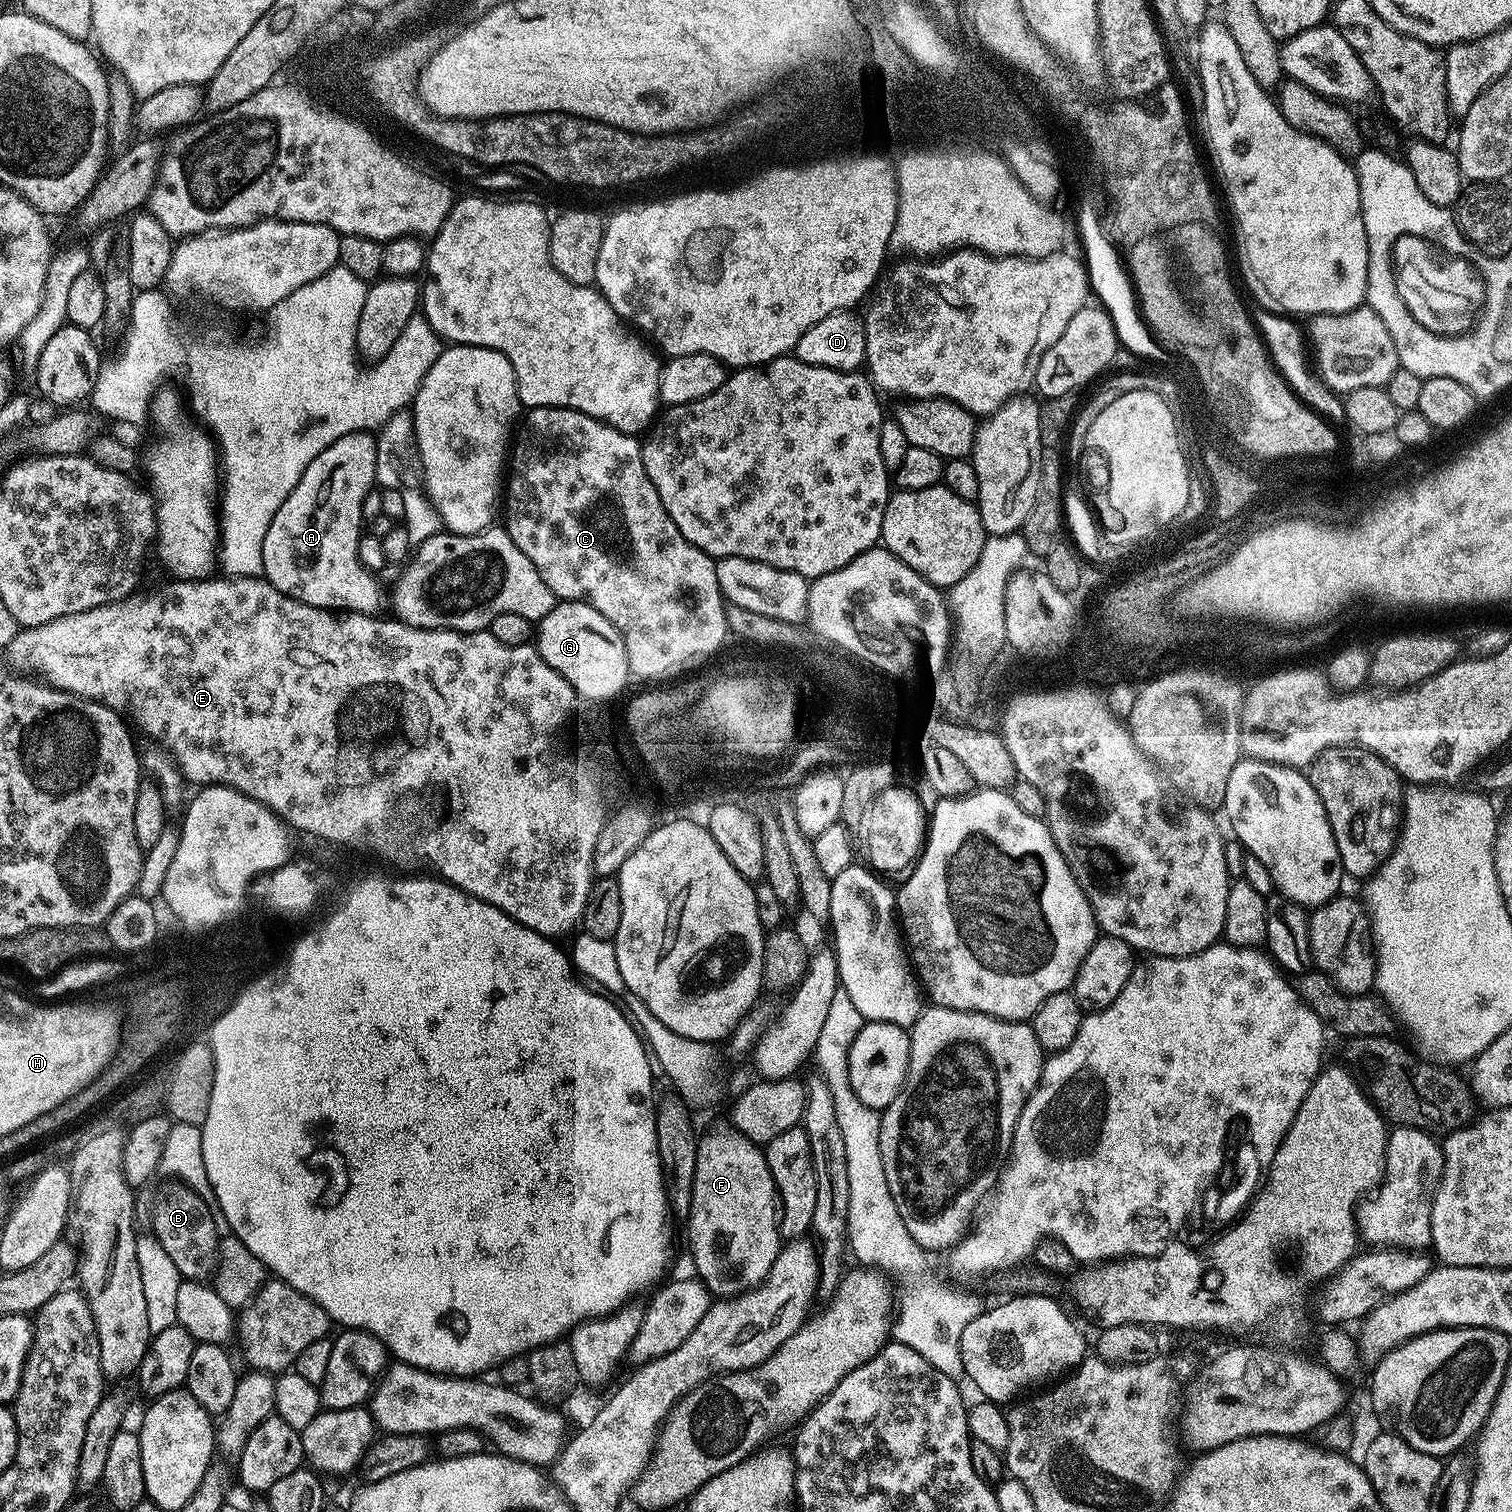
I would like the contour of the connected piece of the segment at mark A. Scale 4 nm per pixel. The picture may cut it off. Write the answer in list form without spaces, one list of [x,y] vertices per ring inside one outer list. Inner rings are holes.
[[[351,432],[342,438],[338,438],[330,446],[326,446],[326,450],[322,450],[322,454],[318,454],[318,458],[314,458],[314,462],[310,462],[310,466],[306,466],[298,486],[294,486],[294,490],[286,498],[286,502],[282,502],[282,506],[278,506],[278,514],[274,514],[274,522],[270,522],[270,530],[266,530],[266,542],[262,542],[262,566],[264,567],[263,579],[275,586],[282,595],[293,596],[295,600],[300,600],[302,603],[315,608],[343,610],[347,613],[363,612],[365,614],[372,614],[377,611],[375,608],[380,604],[380,588],[376,585],[377,577],[361,564],[357,556],[362,535],[362,529],[360,529],[360,524],[362,525],[360,515],[362,502],[366,498],[366,494],[373,491],[376,484],[375,446],[376,437],[372,432]]]

